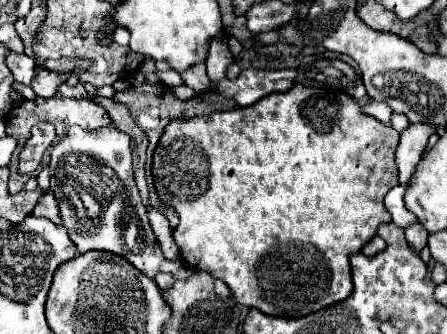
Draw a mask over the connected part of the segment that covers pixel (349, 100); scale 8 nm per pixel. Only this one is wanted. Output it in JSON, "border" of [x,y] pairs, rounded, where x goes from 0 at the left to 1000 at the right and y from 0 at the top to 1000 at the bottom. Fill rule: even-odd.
{"border":[[[655,254],[647,272],[597,284],[562,320],[530,320],[517,332],[472,338],[463,350],[383,362],[342,464],[342,536],[347,536],[347,566],[351,566],[360,608],[374,620],[387,620],[400,644],[400,674],[391,680],[391,728],[400,734],[400,751],[414,787],[423,787],[432,805],[454,805],[472,817],[477,829],[499,835],[539,913],[570,919],[615,949],[678,949],[714,925],[727,925],[745,907],[758,907],[776,895],[776,883],[785,883],[790,871],[785,799],[781,799],[785,757],[803,757],[843,704],[848,674],[875,662],[875,644],[861,632],[861,614],[857,614],[857,584],[875,560],[893,554],[893,512],[884,488],[888,434],[893,434],[893,398],[879,380],[861,380],[848,356],[812,338],[803,308],[794,308],[785,284],[763,278],[763,272],[714,266],[714,260],[700,266],[700,260]],[[597,763],[615,763],[615,769],[606,769],[611,787],[597,793],[593,823],[584,823],[584,793],[593,787],[593,775],[602,781]],[[629,775],[638,781],[638,799],[642,799],[638,859],[624,853],[615,835],[620,823],[629,823],[629,805],[633,805],[620,793]]]}

